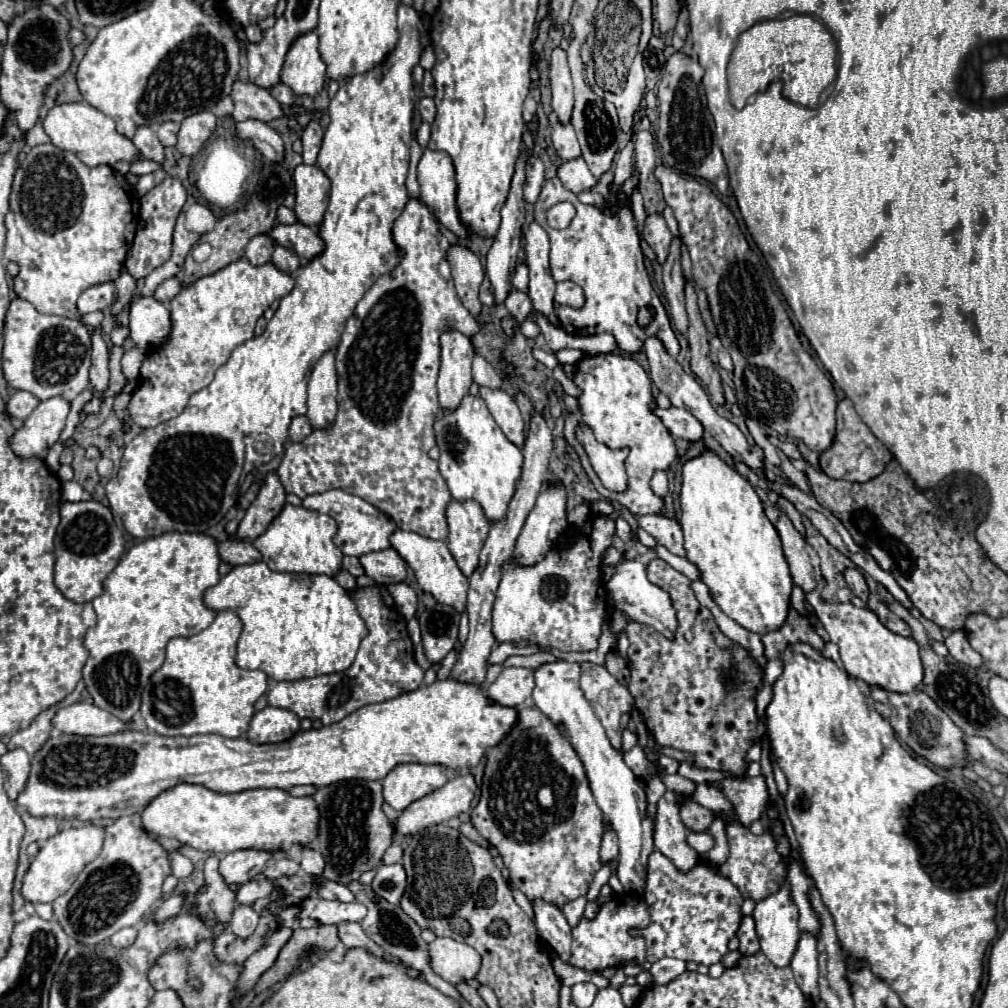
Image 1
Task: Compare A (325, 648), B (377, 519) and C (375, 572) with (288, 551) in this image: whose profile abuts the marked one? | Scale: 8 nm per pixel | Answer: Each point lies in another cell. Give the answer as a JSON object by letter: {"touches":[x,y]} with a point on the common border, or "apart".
{"A":{"touches":[295,572]},"B":{"touches":[334,522]},"C":"apart"}

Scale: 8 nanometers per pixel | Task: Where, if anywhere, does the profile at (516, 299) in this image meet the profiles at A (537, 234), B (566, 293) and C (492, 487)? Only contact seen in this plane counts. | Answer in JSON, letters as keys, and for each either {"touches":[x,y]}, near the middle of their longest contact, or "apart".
{"A":{"touches":[531,301]},"B":"apart","C":"apart"}

